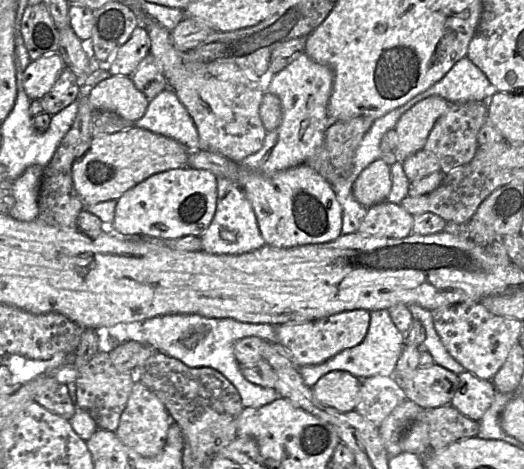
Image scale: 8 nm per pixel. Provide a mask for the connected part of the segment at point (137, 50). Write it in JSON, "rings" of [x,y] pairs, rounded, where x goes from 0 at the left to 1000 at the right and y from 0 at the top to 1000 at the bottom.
{"rings":[[[273,53],[261,55],[248,81],[221,109],[202,143],[212,160],[246,162],[286,111],[286,81]]]}

